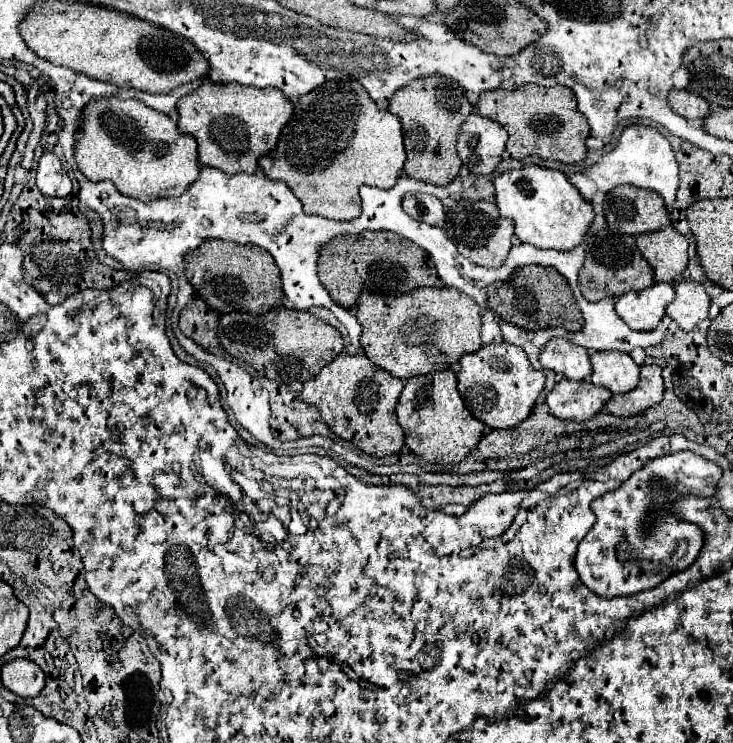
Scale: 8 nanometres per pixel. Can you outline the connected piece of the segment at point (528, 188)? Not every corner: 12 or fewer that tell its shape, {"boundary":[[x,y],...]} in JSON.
{"boundary":[[561,171],[495,177],[523,243],[575,249],[595,217]]}

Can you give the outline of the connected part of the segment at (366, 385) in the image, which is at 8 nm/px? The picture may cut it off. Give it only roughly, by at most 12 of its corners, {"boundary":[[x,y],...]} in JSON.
{"boundary":[[337,355],[299,397],[373,457],[399,453],[405,381]]}

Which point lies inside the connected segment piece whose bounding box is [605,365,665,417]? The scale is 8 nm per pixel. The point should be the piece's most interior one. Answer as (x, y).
(649, 392)

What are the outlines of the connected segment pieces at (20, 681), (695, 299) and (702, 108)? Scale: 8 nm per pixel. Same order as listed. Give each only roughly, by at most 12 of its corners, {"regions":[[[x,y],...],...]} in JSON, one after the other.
{"regions":[[[29,659],[1,667],[1,681],[19,697],[37,697],[45,673]],[[701,283],[675,285],[667,315],[691,331],[707,319],[711,297]],[[673,89],[669,105],[685,119],[705,119],[711,105],[701,95]]]}

